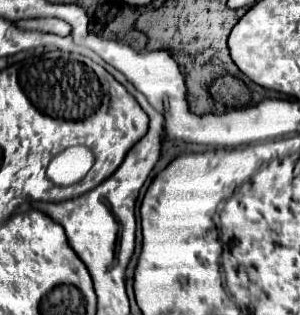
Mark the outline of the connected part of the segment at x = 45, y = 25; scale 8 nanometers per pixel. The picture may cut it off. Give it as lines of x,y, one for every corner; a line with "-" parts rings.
21,19
19,27
21,29
37,29
37,31
47,31
47,33
57,33
57,35
69,35
71,33
71,27
61,19

